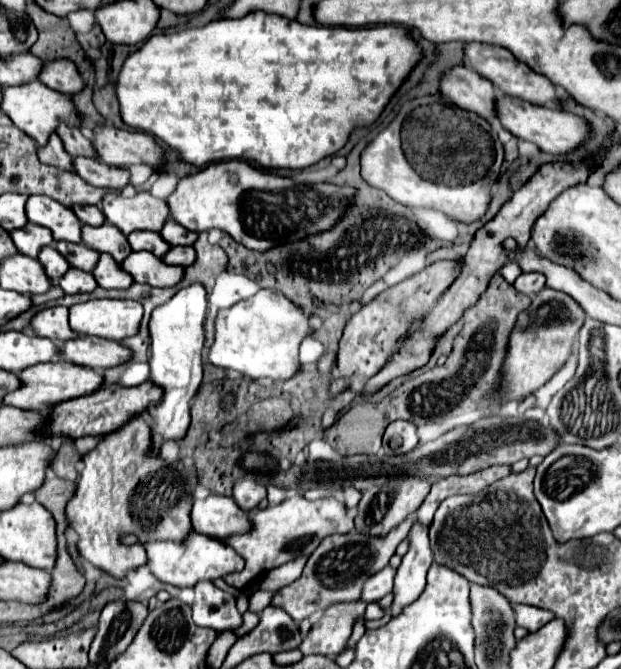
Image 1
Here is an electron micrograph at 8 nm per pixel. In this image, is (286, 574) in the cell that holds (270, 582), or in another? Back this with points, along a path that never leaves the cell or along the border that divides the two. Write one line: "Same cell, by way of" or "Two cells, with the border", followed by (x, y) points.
Same cell, by way of (279, 582)

